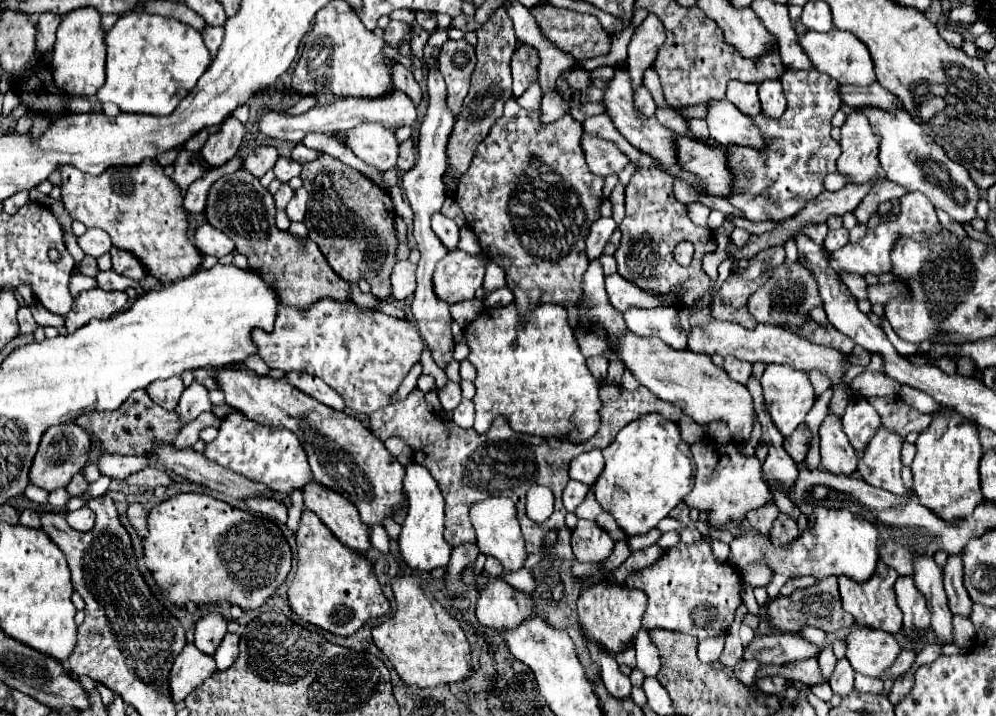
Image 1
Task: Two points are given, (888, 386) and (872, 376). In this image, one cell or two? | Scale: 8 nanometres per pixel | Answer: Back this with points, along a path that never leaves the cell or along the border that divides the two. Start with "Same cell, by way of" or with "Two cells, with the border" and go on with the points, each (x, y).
Same cell, by way of (877, 382)

